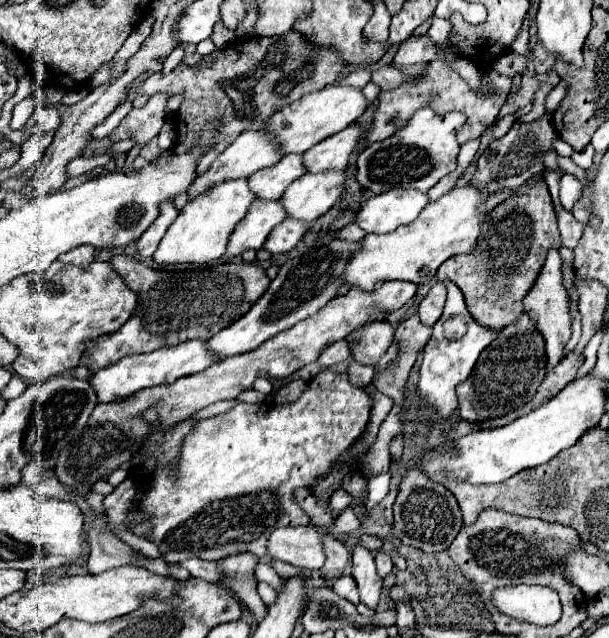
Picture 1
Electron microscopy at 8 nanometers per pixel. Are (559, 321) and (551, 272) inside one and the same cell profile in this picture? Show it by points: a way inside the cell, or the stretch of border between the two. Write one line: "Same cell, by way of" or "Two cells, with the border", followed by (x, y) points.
Same cell, by way of (558, 297)

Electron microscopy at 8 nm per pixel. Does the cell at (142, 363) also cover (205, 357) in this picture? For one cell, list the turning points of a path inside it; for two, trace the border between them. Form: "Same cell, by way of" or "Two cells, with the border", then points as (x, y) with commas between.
Same cell, by way of (146, 369), (188, 354)

